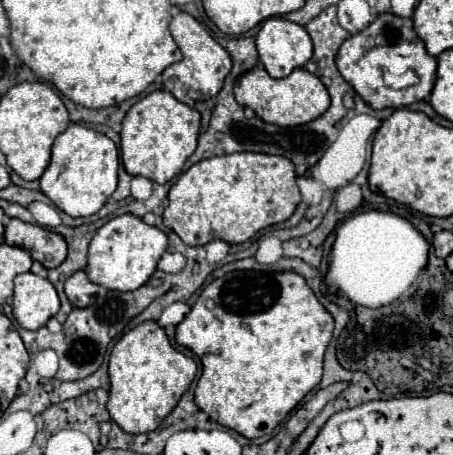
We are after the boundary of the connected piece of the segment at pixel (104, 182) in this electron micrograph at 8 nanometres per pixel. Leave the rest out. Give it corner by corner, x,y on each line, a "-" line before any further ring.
70,123
52,145
52,161
40,177
42,193
70,217
90,217
102,209
118,185
119,151
106,135

